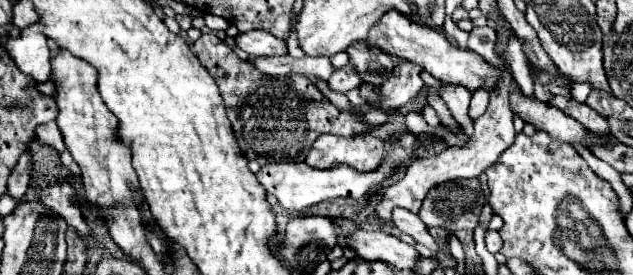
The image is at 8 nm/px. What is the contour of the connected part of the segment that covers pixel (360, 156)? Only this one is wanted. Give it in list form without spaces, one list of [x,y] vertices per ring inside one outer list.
[[[322,135],[314,141],[306,163],[316,169],[330,169],[336,165],[350,165],[358,171],[374,171],[384,159],[384,141],[374,135],[338,137]]]

